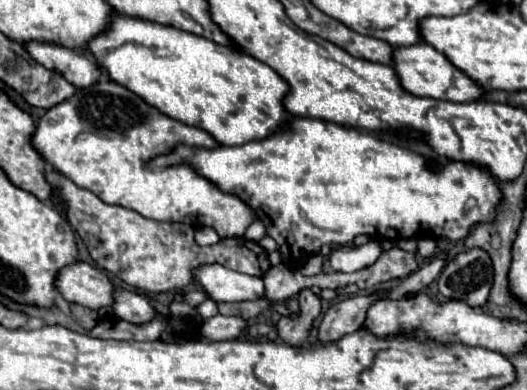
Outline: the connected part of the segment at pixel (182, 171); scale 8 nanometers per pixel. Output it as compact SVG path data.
M102 76L90 88L76 90L72 98L50 108L32 136L32 146L44 160L106 204L118 204L160 222L210 226L220 238L242 236L256 220L256 212L236 194L222 192L186 164L156 170L146 168L150 160L172 152L178 144L210 150L220 146L206 130L162 114L108 76Z

